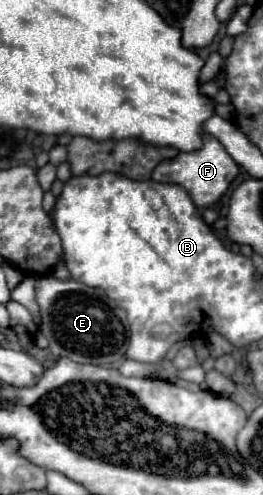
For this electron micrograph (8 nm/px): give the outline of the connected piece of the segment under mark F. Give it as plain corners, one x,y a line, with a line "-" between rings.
208,133
202,135
202,147
198,151
190,151
190,153
178,153
174,159
166,159
162,161
154,173
152,179
160,181
160,183
176,183
182,185
196,207
206,209
210,205
214,205
224,191
228,189
228,185
232,183
232,179
238,175
238,165
234,163
234,159
226,153
226,149
220,145
220,141

